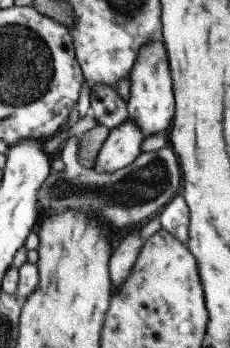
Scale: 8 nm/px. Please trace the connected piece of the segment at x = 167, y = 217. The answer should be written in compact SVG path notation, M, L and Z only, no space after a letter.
M174 196L158 213L160 230L178 238L182 243L188 238L188 208L182 196Z

